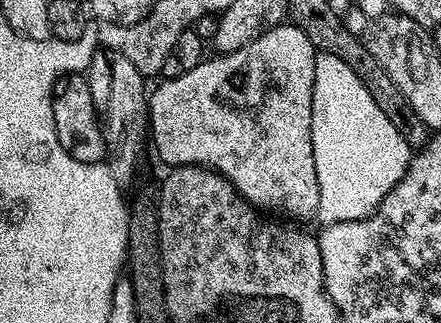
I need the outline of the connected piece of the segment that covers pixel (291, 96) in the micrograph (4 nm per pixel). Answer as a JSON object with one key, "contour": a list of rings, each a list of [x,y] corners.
{"contour":[[[284,23],[265,31],[257,39],[245,43],[232,53],[215,55],[215,58],[205,59],[193,71],[185,71],[180,77],[168,77],[160,80],[160,85],[149,93],[149,137],[155,141],[155,149],[167,167],[176,165],[202,165],[205,169],[213,169],[244,197],[249,204],[260,210],[272,209],[275,213],[284,213],[287,217],[312,217],[319,212],[321,191],[317,183],[317,167],[313,159],[313,139],[311,138],[311,120],[313,119],[313,67],[317,50],[307,38],[305,29],[300,29],[292,23]]]}

